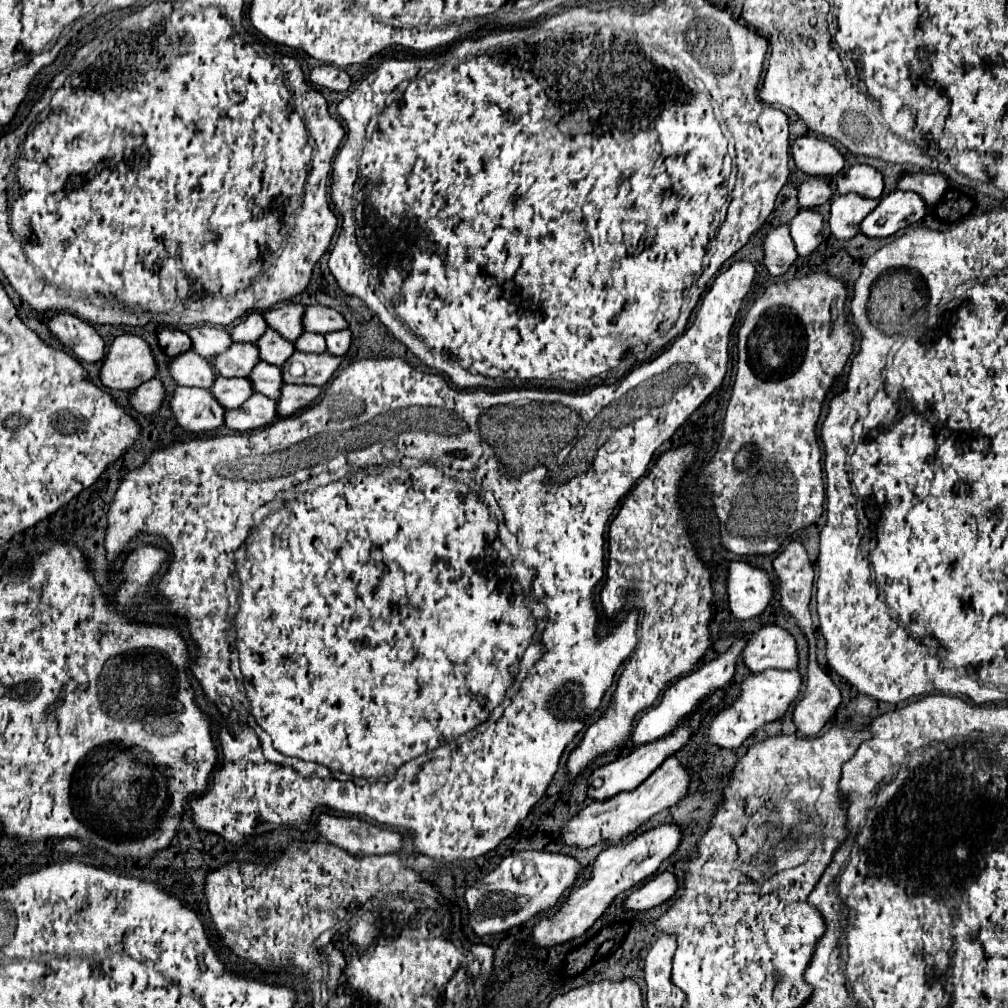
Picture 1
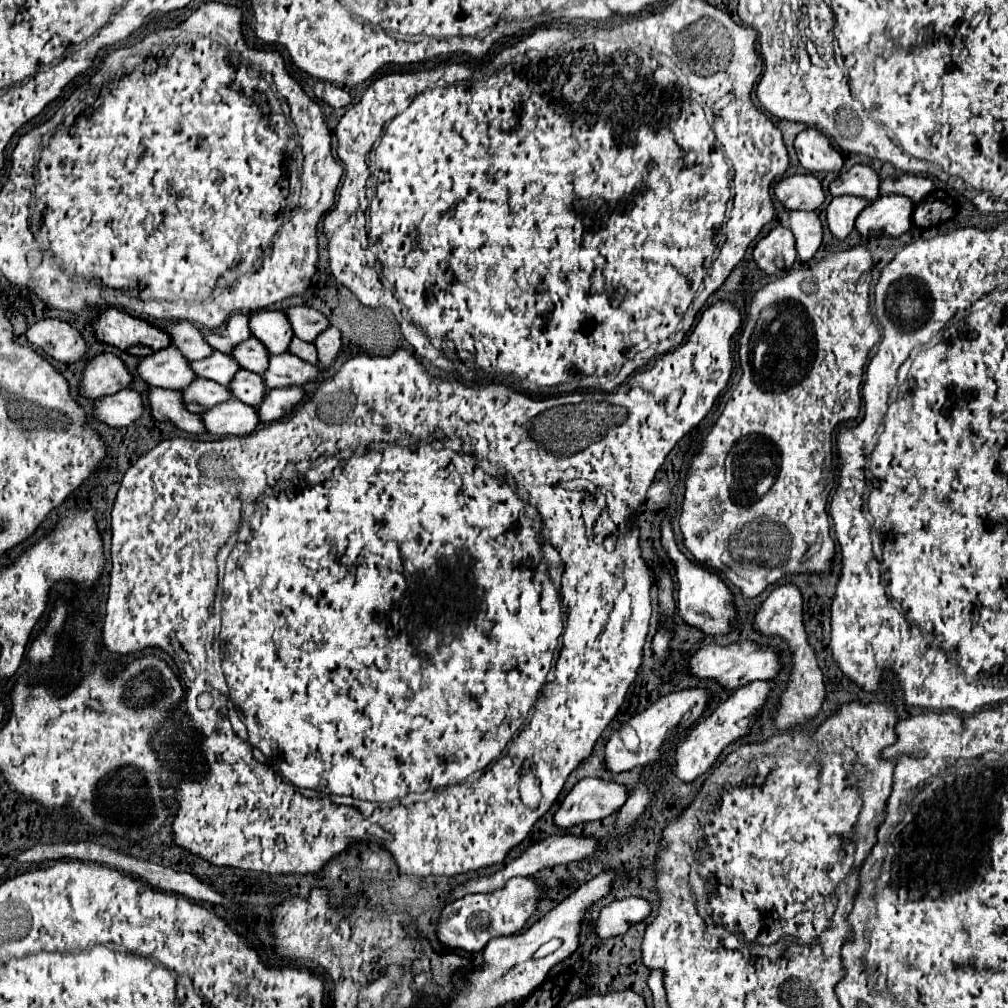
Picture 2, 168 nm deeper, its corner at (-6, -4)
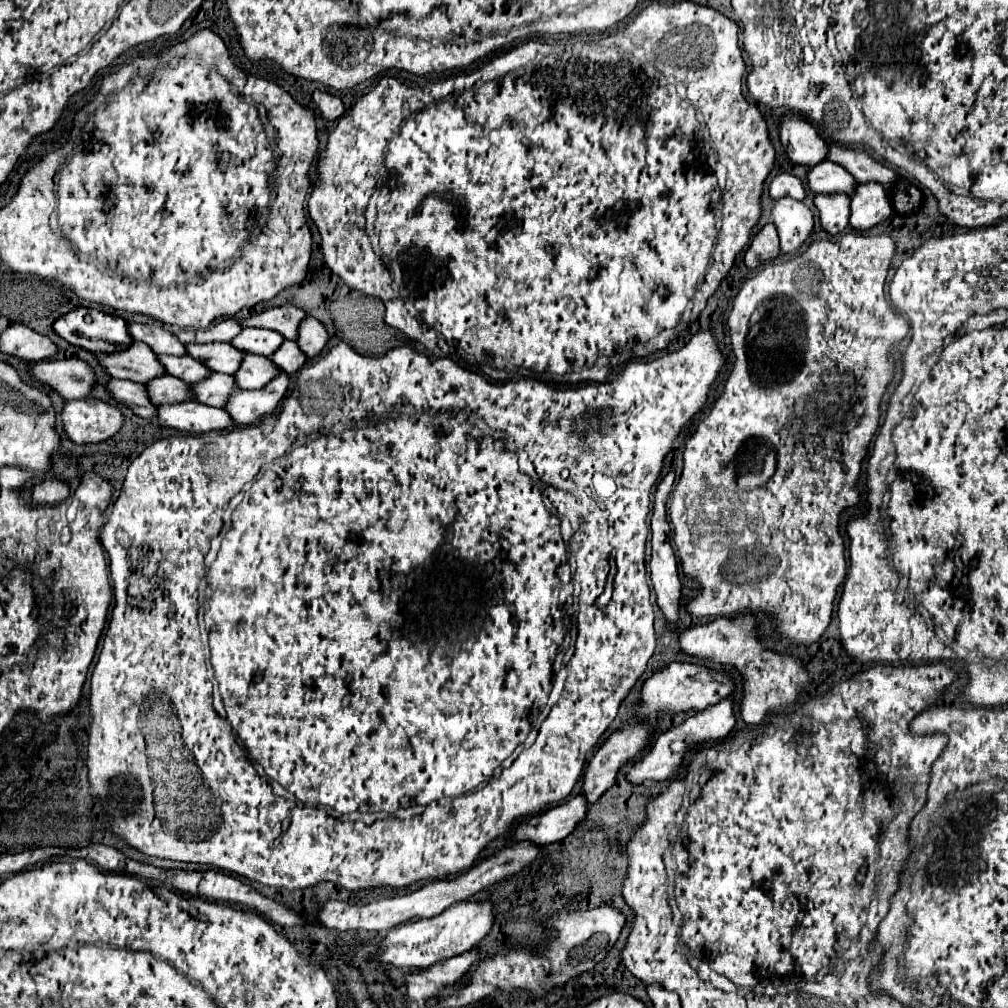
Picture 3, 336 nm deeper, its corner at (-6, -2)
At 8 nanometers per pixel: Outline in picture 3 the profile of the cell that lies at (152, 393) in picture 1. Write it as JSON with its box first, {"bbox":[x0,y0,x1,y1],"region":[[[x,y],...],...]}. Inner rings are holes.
{"bbox":[62,400,122,444],"region":[[[70,400],[62,408],[62,426],[74,444],[98,444],[112,438],[122,426],[116,404],[102,400]]]}

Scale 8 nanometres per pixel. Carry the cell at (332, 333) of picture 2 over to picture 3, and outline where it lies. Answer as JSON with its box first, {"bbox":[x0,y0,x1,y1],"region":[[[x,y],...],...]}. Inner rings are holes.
{"bbox":[296,316,328,358],"region":[[[306,316],[298,326],[298,338],[296,338],[296,344],[302,346],[306,358],[318,356],[320,350],[326,346],[326,342],[328,342],[326,328],[316,318]]]}

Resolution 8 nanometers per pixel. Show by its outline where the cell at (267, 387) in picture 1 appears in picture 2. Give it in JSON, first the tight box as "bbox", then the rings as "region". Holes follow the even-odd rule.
{"bbox":[228,370,268,406],"region":[[[240,370],[228,388],[234,398],[250,406],[262,404],[262,396],[266,396],[268,392],[268,388],[262,384],[262,376],[256,372],[246,372],[246,370]]]}

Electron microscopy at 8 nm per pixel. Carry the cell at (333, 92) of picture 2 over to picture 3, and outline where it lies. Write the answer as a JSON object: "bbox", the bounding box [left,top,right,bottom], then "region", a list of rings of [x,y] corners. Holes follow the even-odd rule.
{"bbox":[312,90,344,120],"region":[[[314,90],[312,102],[316,104],[316,108],[318,108],[318,112],[320,112],[320,116],[324,120],[338,120],[344,114],[342,100],[336,98],[336,96],[330,96],[330,94],[322,92],[322,90]]]}

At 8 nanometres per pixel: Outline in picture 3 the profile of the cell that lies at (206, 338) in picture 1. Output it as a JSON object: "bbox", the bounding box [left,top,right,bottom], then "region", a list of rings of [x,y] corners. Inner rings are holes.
{"bbox":[128,324,184,356],"region":[[[128,324],[130,338],[136,342],[146,342],[154,354],[172,354],[172,356],[184,356],[184,346],[164,330],[162,326],[146,326],[146,324]]]}

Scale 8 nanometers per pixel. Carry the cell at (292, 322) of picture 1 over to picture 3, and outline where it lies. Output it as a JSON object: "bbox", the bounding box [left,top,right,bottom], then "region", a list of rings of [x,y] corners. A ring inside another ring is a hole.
{"bbox":[230,328,284,356],"region":[[[244,328],[240,334],[236,334],[230,344],[236,350],[242,350],[246,354],[260,354],[260,356],[272,356],[274,350],[280,346],[284,338],[274,334],[272,330],[262,328]]]}

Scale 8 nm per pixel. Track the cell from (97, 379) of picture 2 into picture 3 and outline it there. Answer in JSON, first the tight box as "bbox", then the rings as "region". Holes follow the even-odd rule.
{"bbox":[30,358,94,400],"region":[[[78,358],[42,360],[30,366],[30,374],[38,384],[56,390],[66,400],[86,398],[94,384],[92,368]]]}

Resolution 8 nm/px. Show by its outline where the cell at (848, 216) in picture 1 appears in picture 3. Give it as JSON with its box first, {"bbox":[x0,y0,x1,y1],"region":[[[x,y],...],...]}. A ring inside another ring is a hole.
{"bbox":[814,194,850,234],"region":[[[816,194],[814,204],[818,208],[818,216],[826,232],[838,234],[848,226],[848,214],[850,214],[848,194]]]}

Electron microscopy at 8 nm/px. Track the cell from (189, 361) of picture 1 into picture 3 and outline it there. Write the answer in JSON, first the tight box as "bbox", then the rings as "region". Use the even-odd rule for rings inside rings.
{"bbox":[96,342,164,384],"region":[[[134,342],[118,354],[96,354],[96,358],[110,378],[126,378],[144,384],[164,374],[164,366],[144,342]]]}

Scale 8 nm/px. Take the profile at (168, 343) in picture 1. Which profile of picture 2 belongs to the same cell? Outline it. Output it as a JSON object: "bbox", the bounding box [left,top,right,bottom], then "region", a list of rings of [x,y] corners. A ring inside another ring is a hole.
{"bbox":[94,308,170,356],"region":[[[106,308],[98,316],[94,322],[94,332],[104,344],[136,356],[148,356],[170,346],[170,336],[166,336],[162,328],[114,308]]]}

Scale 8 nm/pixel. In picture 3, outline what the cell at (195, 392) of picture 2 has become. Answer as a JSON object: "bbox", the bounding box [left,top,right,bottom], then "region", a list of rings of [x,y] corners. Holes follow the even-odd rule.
{"bbox":[146,374,192,404],"region":[[[162,374],[162,378],[152,378],[146,384],[146,392],[150,402],[156,402],[156,404],[176,404],[192,398],[190,386],[170,374]]]}

